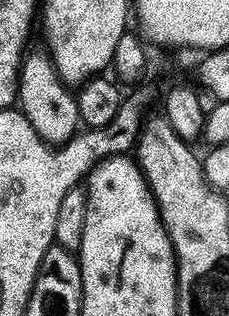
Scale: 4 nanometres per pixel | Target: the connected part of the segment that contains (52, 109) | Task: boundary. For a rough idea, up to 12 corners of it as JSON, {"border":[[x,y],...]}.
{"border":[[46,52],[24,58],[17,107],[49,144],[80,134],[76,92]]}

